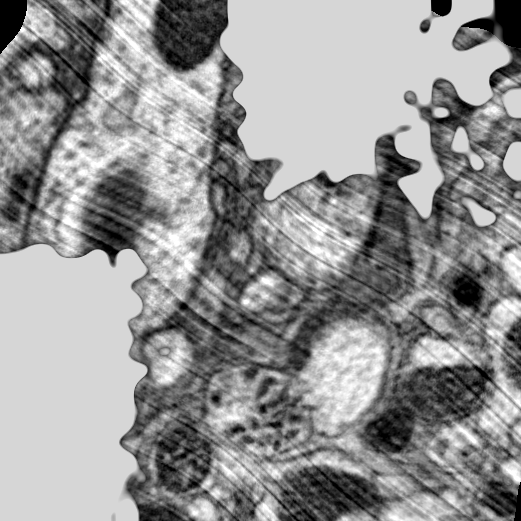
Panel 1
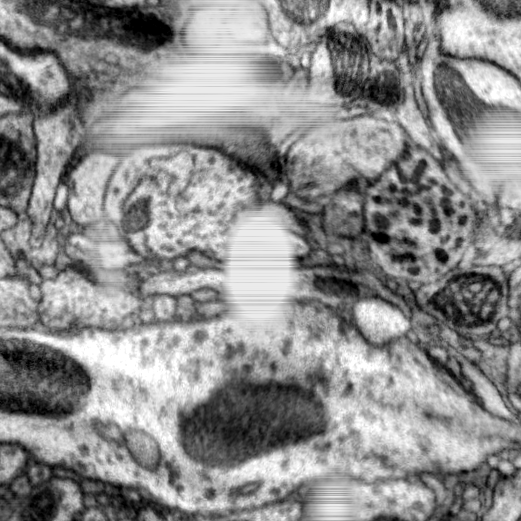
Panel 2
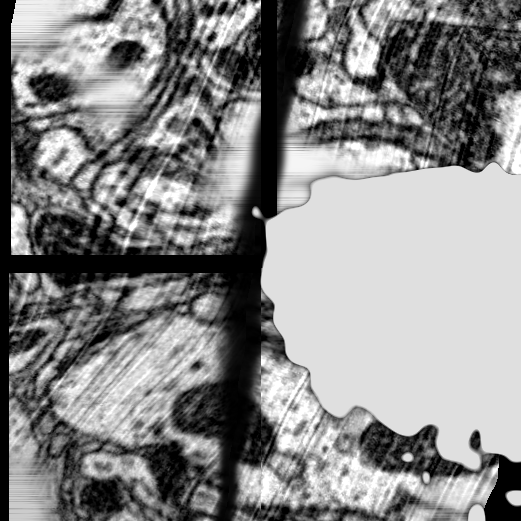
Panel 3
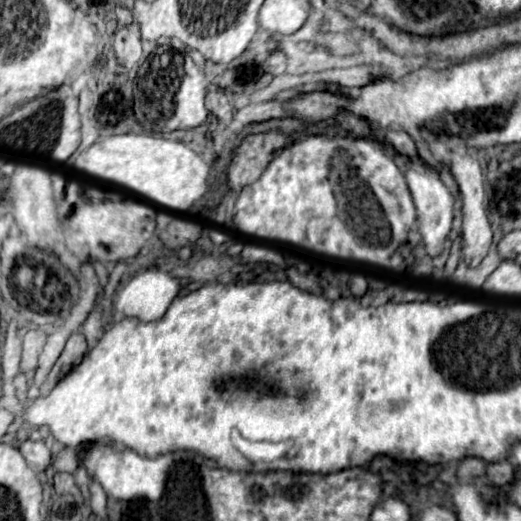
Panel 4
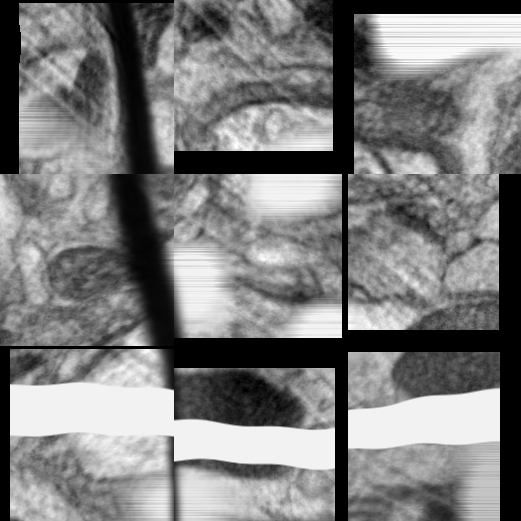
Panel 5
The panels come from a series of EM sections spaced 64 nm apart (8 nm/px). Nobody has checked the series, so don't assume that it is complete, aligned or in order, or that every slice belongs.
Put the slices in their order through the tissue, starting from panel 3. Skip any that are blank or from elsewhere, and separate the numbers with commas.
3, 5, 2, 1, 4

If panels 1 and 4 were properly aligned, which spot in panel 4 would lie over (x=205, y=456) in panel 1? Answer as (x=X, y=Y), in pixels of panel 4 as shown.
(x=41, y=253)

